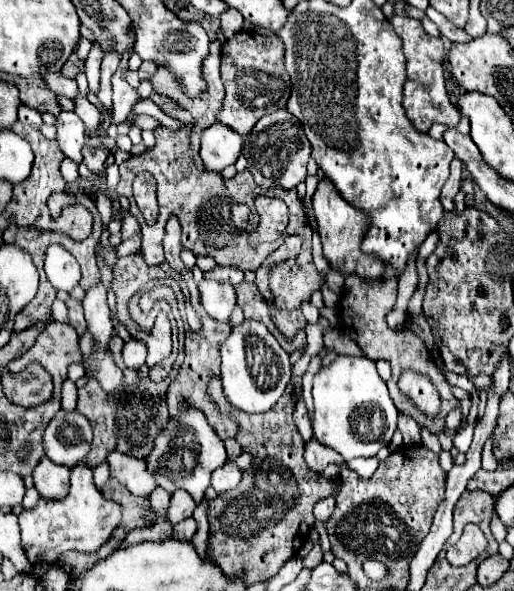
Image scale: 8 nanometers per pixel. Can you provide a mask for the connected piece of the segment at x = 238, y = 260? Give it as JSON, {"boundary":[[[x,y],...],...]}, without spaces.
{"boundary":[[[212,41],[212,43],[210,43],[210,53],[206,55],[206,61],[202,61],[202,75],[206,77],[206,83],[208,83],[206,93],[202,93],[202,97],[186,97],[184,101],[180,101],[182,107],[192,113],[194,121],[192,121],[190,125],[186,125],[184,129],[180,129],[180,131],[168,131],[168,129],[164,129],[164,127],[156,129],[156,133],[154,133],[154,135],[156,135],[156,145],[154,145],[152,149],[144,151],[142,155],[132,155],[128,161],[120,163],[120,183],[118,183],[118,189],[116,189],[116,191],[118,191],[120,195],[126,195],[126,197],[130,199],[130,209],[138,209],[138,205],[136,205],[136,201],[134,201],[134,197],[132,197],[132,179],[134,179],[136,175],[148,171],[148,173],[154,175],[154,179],[156,179],[156,183],[158,183],[160,217],[158,217],[158,221],[156,221],[154,225],[146,225],[144,221],[140,221],[140,227],[142,227],[142,249],[140,249],[140,251],[142,251],[142,257],[144,257],[144,261],[146,261],[148,265],[160,265],[160,263],[165,261],[163,250],[164,223],[166,223],[168,217],[172,215],[172,201],[176,201],[174,213],[178,215],[178,219],[180,219],[180,223],[182,223],[182,245],[184,245],[184,249],[188,249],[188,251],[192,251],[192,253],[196,253],[196,255],[210,255],[210,257],[216,259],[218,265],[230,265],[230,267],[240,267],[240,269],[244,269],[244,271],[256,271],[274,249],[278,248],[274,243],[260,243],[256,245],[256,247],[252,247],[252,245],[248,243],[248,235],[238,231],[241,230],[250,233],[255,228],[254,219],[256,209],[254,197],[256,197],[258,193],[262,193],[262,191],[260,191],[260,187],[256,187],[256,183],[254,183],[254,179],[252,179],[252,173],[250,173],[248,169],[245,169],[243,172],[237,173],[232,179],[222,179],[220,173],[214,173],[214,171],[210,171],[210,169],[206,169],[206,167],[202,165],[202,159],[199,155],[202,131],[204,131],[206,127],[210,127],[210,123],[217,122],[217,119],[212,121],[212,117],[216,117],[216,111],[220,109],[220,103],[222,103],[222,99],[224,99],[224,85],[222,85],[222,81],[220,81],[220,71],[218,71],[218,67],[220,67],[220,47],[222,47],[222,45],[220,45],[218,41]]]}

